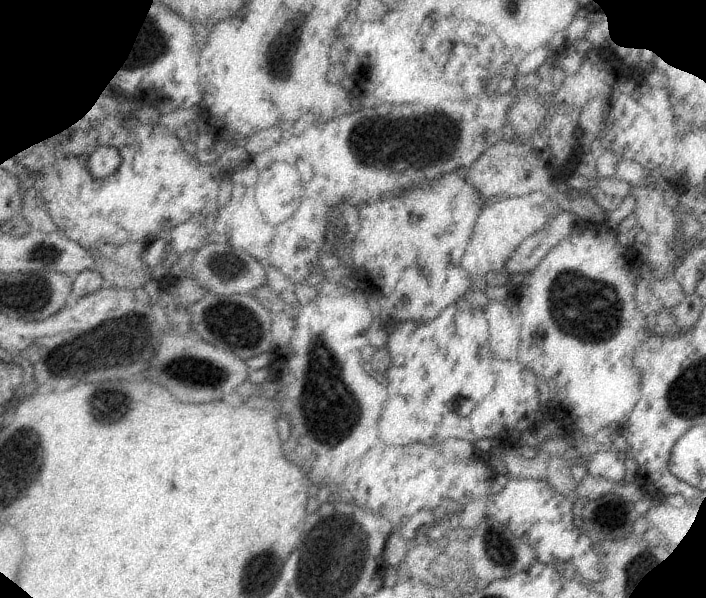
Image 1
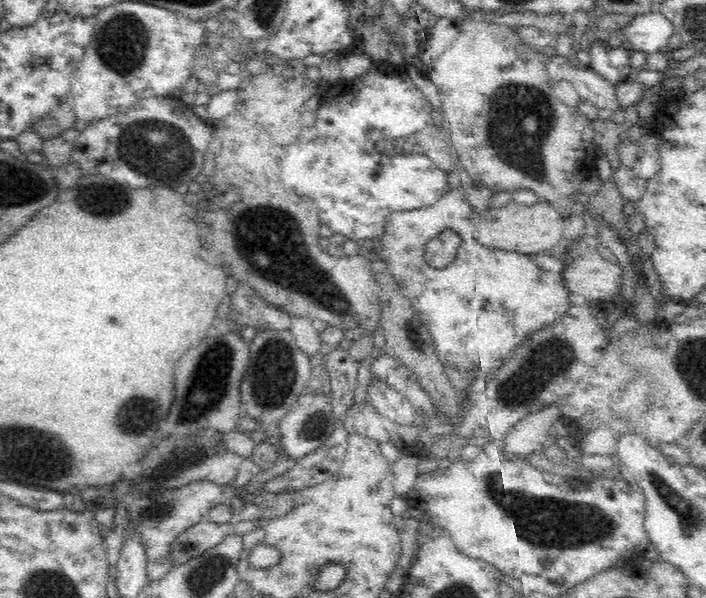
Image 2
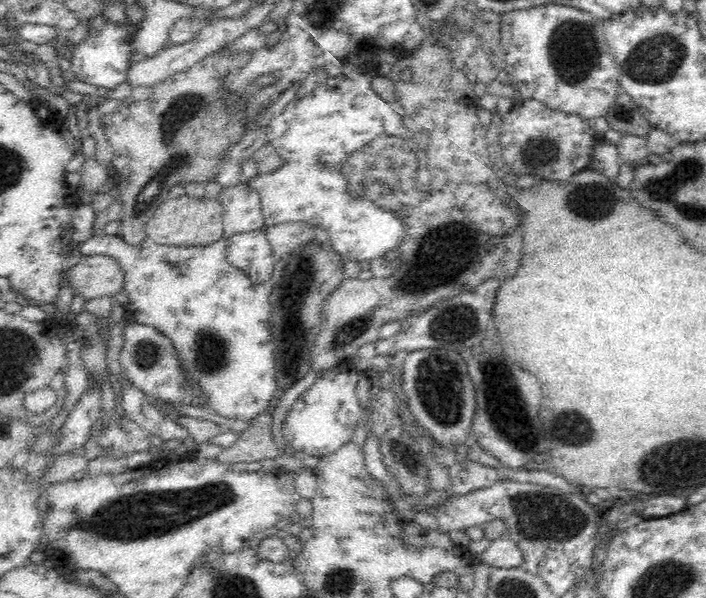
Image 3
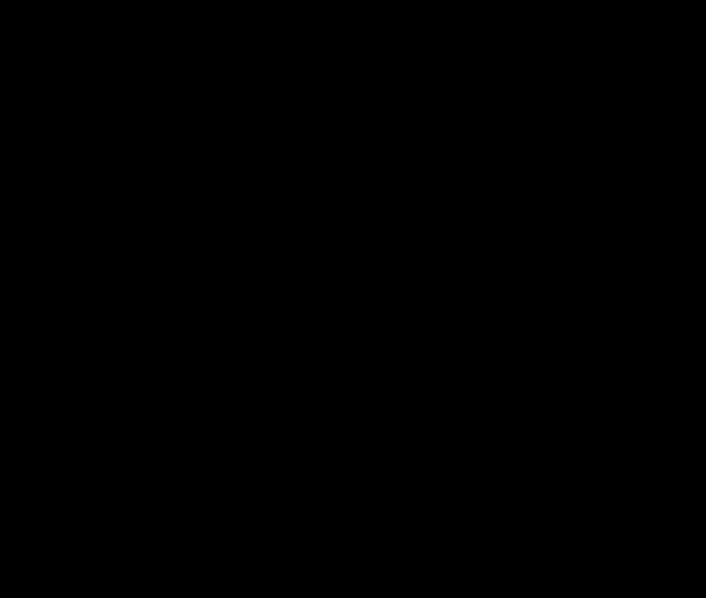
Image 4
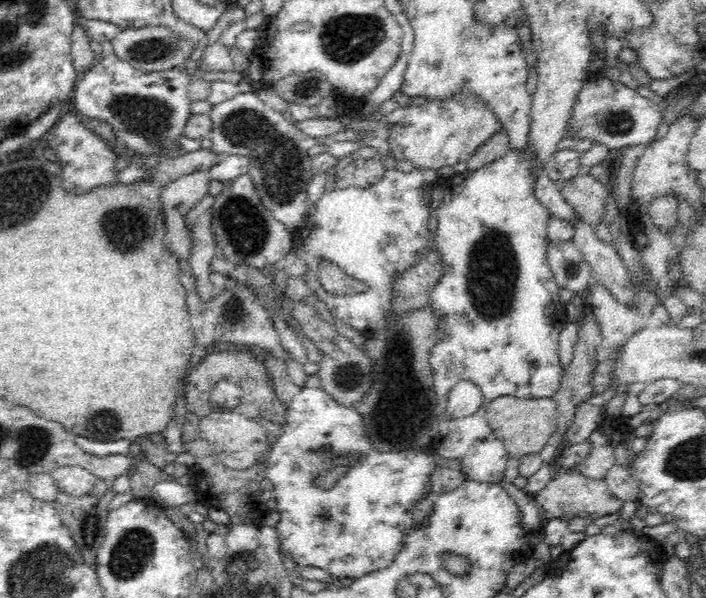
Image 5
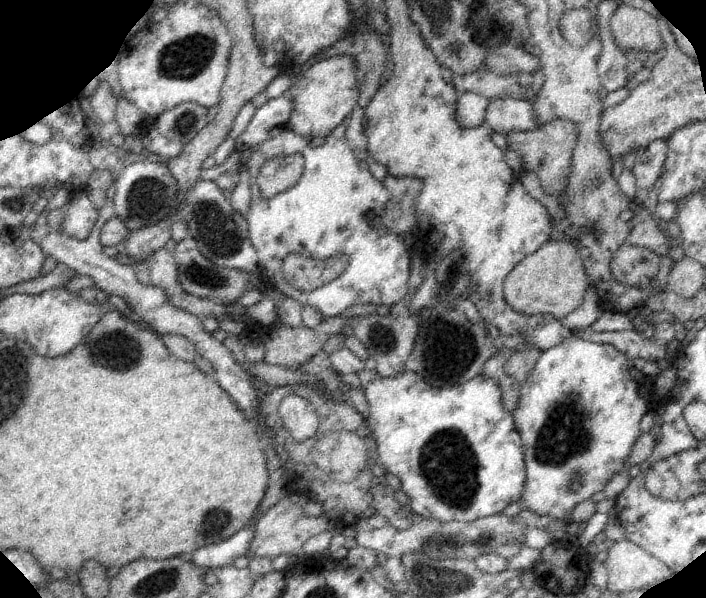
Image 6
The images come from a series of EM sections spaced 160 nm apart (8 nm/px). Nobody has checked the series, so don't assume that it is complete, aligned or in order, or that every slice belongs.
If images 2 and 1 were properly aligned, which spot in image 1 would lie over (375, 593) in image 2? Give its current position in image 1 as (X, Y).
(117, 114)

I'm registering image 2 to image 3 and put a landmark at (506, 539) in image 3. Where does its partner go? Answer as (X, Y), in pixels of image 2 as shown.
(206, 521)

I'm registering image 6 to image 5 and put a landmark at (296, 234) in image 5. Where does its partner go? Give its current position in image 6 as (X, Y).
(261, 261)

